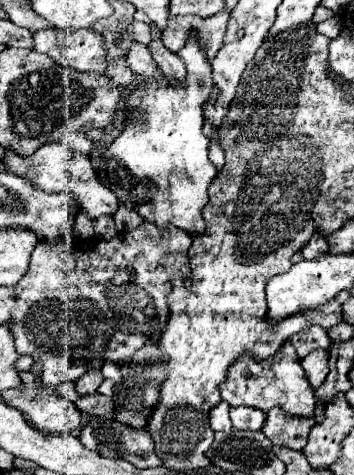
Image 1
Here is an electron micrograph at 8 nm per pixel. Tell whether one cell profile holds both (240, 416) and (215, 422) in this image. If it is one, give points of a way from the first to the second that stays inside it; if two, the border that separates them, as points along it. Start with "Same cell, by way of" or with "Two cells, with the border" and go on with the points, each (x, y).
Two cells, with the border (231, 407), (229, 409), (229, 417), (232, 421), (233, 428)

